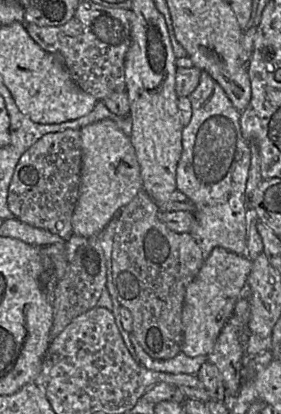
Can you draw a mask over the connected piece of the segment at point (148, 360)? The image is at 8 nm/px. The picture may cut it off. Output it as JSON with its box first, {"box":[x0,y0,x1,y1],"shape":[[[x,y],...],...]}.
{"box":[129,333,209,375],"shape":[[[130,333],[129,340],[136,353],[137,360],[145,368],[152,371],[170,374],[197,375],[201,366],[209,361],[207,356],[189,357],[182,352],[169,360],[157,360],[144,351],[132,333]]]}

